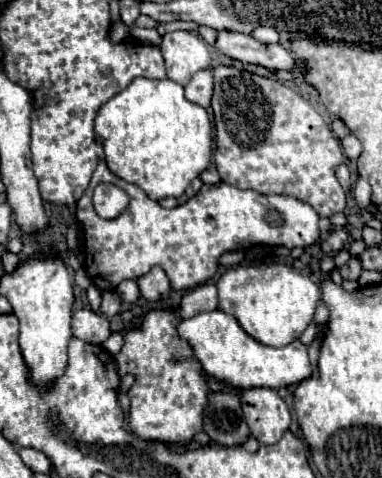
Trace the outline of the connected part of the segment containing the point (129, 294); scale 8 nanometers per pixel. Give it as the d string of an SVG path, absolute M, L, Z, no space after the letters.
M122 281L118 287L116 287L116 293L120 295L120 299L128 305L134 305L140 297L140 291L138 291L138 283L136 281Z

